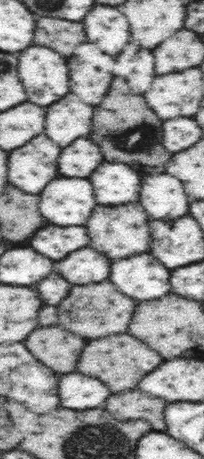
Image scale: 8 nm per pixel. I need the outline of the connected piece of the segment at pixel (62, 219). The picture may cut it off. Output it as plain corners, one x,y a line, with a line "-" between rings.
55,178
41,192
41,214
49,224
85,226
97,206
89,180

